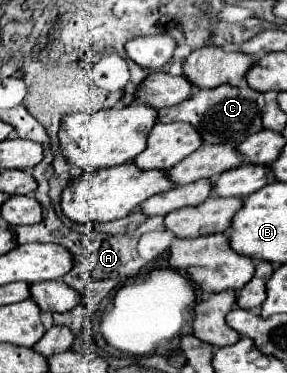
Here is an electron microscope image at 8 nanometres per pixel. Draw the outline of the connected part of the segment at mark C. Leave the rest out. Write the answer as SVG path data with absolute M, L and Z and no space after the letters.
M245 83L239 87L233 85L219 85L215 89L195 89L191 93L191 99L185 99L183 103L167 109L157 111L157 121L161 123L171 123L171 121L181 121L193 125L203 143L231 143L237 145L241 143L247 135L253 135L263 129L261 125L261 111L263 111L265 99L263 93L247 87Z

